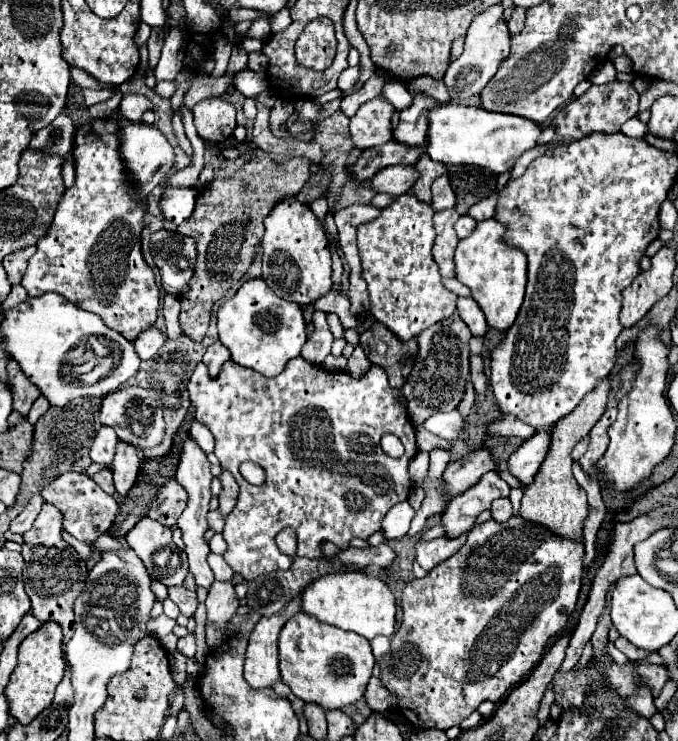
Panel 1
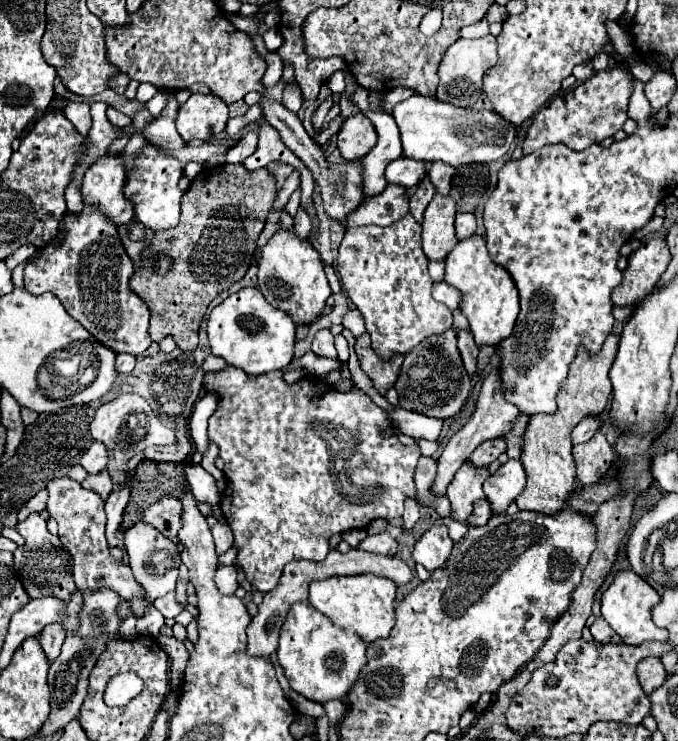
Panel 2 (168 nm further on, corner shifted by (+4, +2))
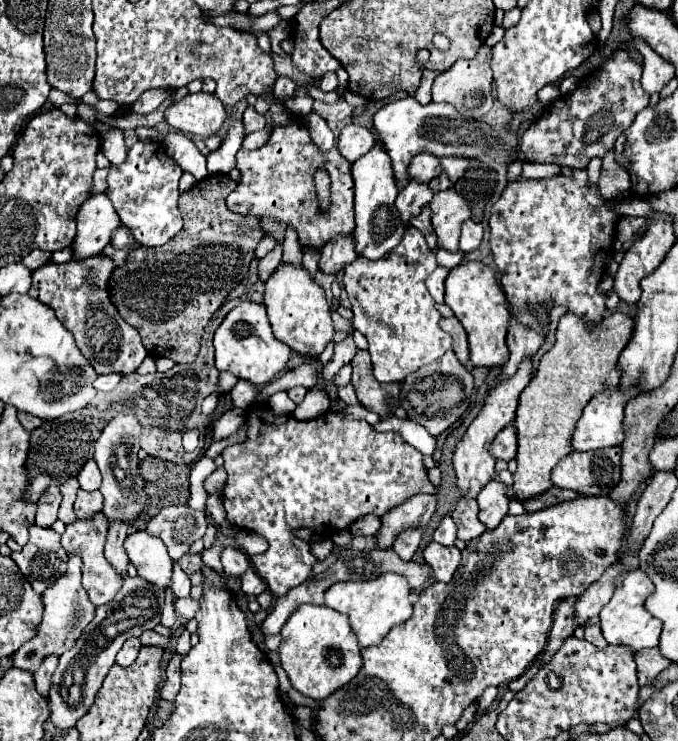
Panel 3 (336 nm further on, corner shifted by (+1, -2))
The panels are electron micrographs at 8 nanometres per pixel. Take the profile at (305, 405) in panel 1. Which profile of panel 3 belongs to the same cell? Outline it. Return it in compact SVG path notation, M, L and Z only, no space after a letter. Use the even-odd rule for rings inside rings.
M266 405L250 409L246 425L248 441L222 451L224 469L228 473L222 503L230 523L266 537L270 545L268 551L264 555L254 555L250 561L276 597L286 595L296 585L304 583L316 563L316 557L310 553L310 545L296 539L296 529L306 527L318 535L332 535L334 531L348 529L362 515L372 513L382 517L392 507L408 501L412 495L434 495L438 491L428 481L422 455L396 431L376 433L366 421L352 421L332 411L312 421L294 421L292 415L274 415Z

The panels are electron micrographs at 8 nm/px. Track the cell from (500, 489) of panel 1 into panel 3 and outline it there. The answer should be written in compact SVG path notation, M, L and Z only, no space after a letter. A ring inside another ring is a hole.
M526 357L526 361L522 361L520 369L516 371L516 375L512 375L510 379L498 383L494 389L488 391L482 411L472 421L472 425L468 427L468 431L464 433L464 437L458 441L456 451L454 451L454 469L456 469L458 487L462 489L462 493L468 493L470 481L480 481L482 485L486 485L492 479L496 459L490 455L490 445L492 445L494 437L498 435L498 431L502 431L504 427L508 427L516 419L516 407L518 407L520 393L524 391L524 387L528 387L528 383L532 381L534 375L536 375L534 359Z

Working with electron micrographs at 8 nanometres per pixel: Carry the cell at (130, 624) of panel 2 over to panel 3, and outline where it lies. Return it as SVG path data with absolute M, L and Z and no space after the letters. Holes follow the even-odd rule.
M134 637L134 639L128 639L128 641L122 645L120 653L116 655L116 663L122 665L122 667L132 665L134 659L136 659L136 655L138 655L138 651L140 651L140 641L138 641L136 637Z

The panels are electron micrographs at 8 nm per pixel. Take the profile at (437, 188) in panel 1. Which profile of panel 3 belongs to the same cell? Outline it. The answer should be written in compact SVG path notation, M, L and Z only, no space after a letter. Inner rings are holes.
M444 157L444 159L442 159L444 173L450 175L450 181L452 181L452 183L456 183L456 181L464 175L468 163L470 163L470 159L466 159L466 157Z

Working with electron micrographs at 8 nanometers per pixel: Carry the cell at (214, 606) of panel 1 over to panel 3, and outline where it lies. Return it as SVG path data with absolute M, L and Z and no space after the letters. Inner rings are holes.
M230 545L222 551L222 565L224 565L224 571L228 577L240 577L248 567L250 567L250 557L240 551L238 547Z

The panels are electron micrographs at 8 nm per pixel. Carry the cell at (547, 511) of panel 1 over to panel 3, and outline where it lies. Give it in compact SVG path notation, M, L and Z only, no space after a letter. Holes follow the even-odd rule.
M622 311L606 315L594 329L588 329L584 319L574 313L560 317L556 343L542 355L538 373L524 389L516 411L514 427L518 429L518 469L512 485L516 499L524 501L552 487L550 473L558 461L570 453L570 435L582 415L582 409L592 395L618 385L620 373L616 373L616 361L624 345L632 339L632 329L632 317Z

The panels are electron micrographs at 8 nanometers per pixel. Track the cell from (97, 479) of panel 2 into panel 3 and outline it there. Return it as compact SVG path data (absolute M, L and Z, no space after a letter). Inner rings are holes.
M78 491L78 497L74 501L74 513L78 519L88 519L92 513L102 509L102 493L100 491Z

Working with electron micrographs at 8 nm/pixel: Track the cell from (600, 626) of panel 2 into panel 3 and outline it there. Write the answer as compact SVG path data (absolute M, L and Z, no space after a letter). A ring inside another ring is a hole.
M584 625L584 639L592 645L596 645L598 649L604 649L606 647L606 641L600 633L600 625Z

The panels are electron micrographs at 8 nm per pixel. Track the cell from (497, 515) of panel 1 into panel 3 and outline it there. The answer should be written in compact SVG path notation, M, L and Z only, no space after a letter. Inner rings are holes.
M460 499L460 503L452 511L452 519L458 527L458 539L462 539L462 541L470 541L474 537L480 537L486 531L486 527L478 521L476 499Z

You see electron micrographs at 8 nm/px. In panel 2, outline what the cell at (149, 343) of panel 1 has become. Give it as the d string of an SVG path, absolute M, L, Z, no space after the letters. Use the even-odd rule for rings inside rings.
M119 353L117 355L117 371L119 373L131 373L135 363L137 363L137 359L131 353Z

